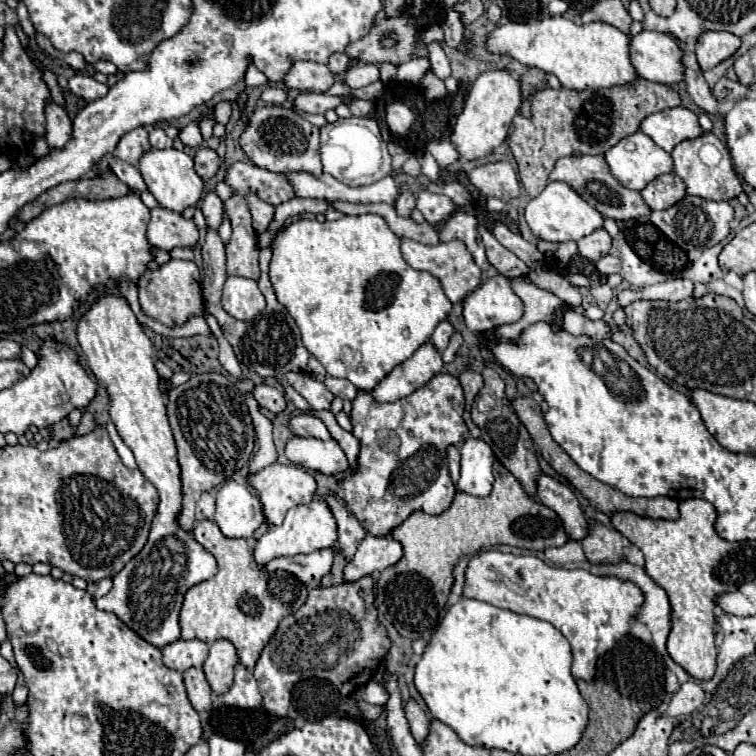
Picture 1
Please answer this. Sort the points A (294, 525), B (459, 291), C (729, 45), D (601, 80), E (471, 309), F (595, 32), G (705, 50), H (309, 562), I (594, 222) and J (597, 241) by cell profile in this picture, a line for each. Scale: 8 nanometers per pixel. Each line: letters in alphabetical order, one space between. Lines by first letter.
A
B
C G
D F
E
H
I
J

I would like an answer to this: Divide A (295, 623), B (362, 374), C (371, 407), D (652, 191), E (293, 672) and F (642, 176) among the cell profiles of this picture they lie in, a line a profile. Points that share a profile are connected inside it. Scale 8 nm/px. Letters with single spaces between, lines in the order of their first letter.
A E
B
C
D
F

